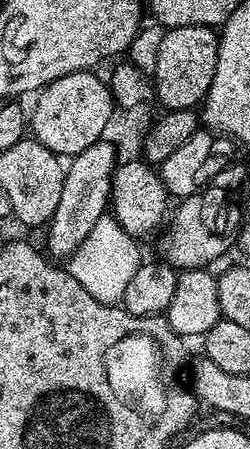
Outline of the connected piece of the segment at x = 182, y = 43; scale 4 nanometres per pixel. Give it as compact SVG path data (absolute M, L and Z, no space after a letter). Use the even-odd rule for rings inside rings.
M174 26L165 29L158 48L154 75L154 98L161 102L164 110L190 110L203 103L214 80L219 43L217 31L210 26Z

